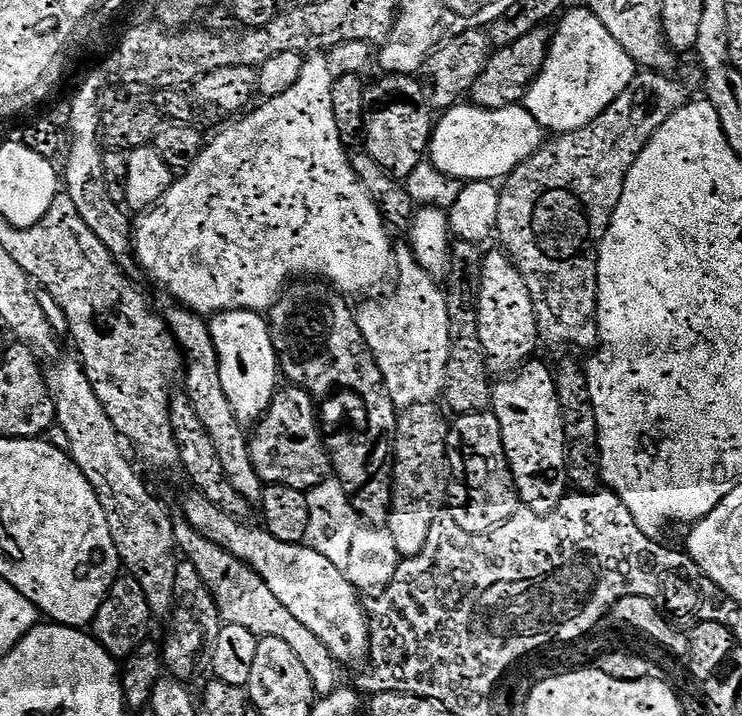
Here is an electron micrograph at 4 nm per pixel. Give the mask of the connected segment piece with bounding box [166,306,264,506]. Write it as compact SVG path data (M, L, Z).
M176 306L173 309L166 316L167 325L183 353L190 354L190 362L195 370L190 383L186 386L186 394L192 406L191 413L202 422L218 454L218 460L222 464L223 473L226 474L230 486L234 487L242 498L246 498L248 504L258 506L263 496L264 483L250 462L248 439L243 425L237 422L236 415L230 409L230 402L227 401L226 394L222 390L217 352L213 345L212 335L209 334L207 321L182 306Z

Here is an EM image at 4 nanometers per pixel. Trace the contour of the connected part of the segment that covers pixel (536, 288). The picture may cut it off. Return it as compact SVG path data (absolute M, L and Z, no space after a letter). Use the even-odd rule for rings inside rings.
M681 65L678 77L647 70L637 73L630 85L618 94L618 98L588 127L579 132L561 132L540 147L535 156L522 162L503 181L499 189L498 218L495 235L500 236L503 251L512 260L530 290L530 298L536 311L539 339L548 344L569 344L572 348L597 347L596 331L596 254L604 232L612 220L612 212L618 206L624 189L624 180L641 150L650 137L665 124L666 119L681 111L689 103L692 94L701 87L703 74L699 65ZM604 124L606 130L594 130Z

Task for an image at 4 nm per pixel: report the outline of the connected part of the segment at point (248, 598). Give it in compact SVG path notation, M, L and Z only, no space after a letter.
M183 518L173 523L172 533L176 539L179 555L190 561L194 570L202 578L202 582L216 603L216 609L220 612L220 618L224 624L242 626L258 638L261 636L282 638L282 642L286 642L286 646L290 646L290 650L298 654L302 667L306 669L306 674L310 674L310 682L314 686L317 697L323 698L336 691L338 661L330 654L322 638L318 638L311 630L306 630L306 626L302 626L302 622L298 622L298 618L294 618L294 614L290 614L290 610L286 610L286 606L282 606L282 602L274 598L270 586L262 582L262 578L253 568L234 558L222 546L210 542L210 538L198 534L198 530L191 528L187 520Z

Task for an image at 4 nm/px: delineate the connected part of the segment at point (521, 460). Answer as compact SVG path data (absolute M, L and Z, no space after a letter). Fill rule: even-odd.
M529 359L519 370L491 385L490 411L500 423L504 459L508 462L512 487L519 503L527 511L545 516L564 499L569 469L566 467L556 378L551 367L548 369L536 359Z

